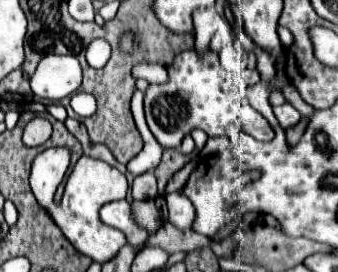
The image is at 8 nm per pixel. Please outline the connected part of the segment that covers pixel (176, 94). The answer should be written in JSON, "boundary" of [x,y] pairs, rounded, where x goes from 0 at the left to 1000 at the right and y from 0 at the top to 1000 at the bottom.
{"boundary":[[[536,188],[494,246],[494,268],[500,290],[476,313],[447,305],[423,364],[435,460],[482,548],[524,548],[541,504],[559,496],[571,474],[601,474],[618,504],[648,504],[666,496],[672,467],[707,467],[772,518],[808,504],[808,474],[796,467],[796,452],[784,452],[784,438],[737,393],[719,349],[701,349],[689,335],[689,290],[654,246],[636,188]]]}

